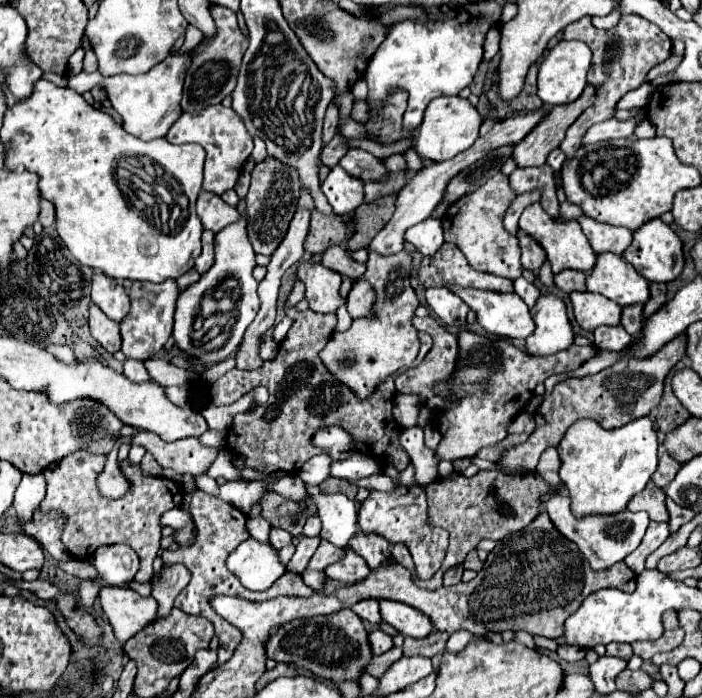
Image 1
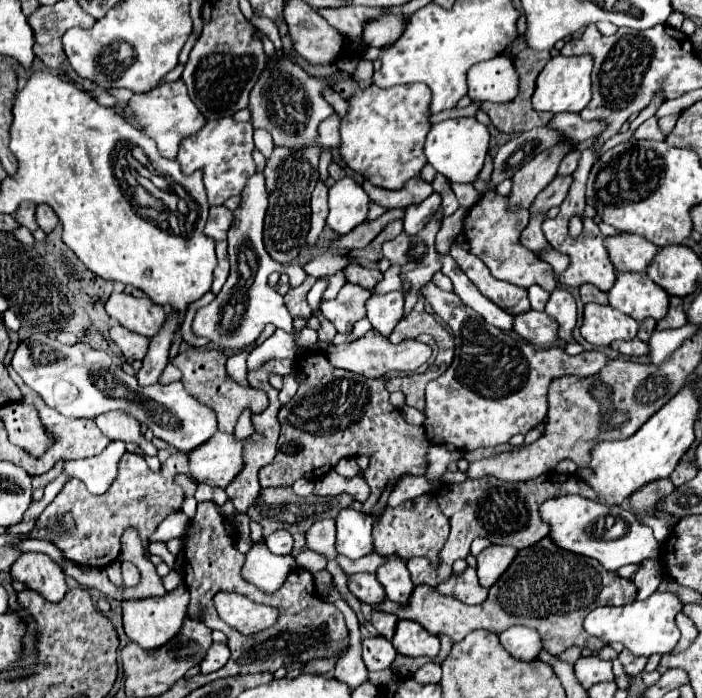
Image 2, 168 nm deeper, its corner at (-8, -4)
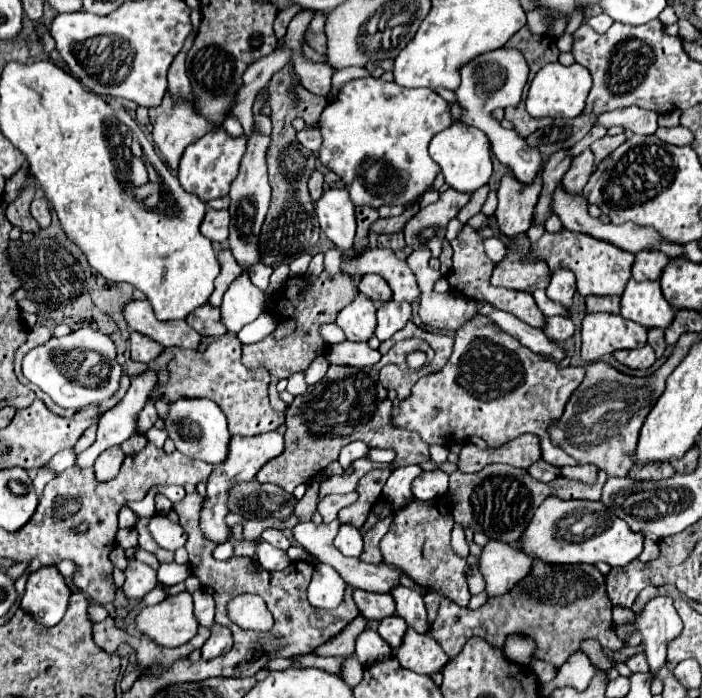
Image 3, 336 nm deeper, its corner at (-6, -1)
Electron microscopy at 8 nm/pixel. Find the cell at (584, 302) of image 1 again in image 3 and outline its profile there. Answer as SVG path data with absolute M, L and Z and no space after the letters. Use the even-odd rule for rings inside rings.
M586 314L582 322L582 360L594 362L604 354L614 354L616 350L634 350L646 346L646 328L628 322L620 314Z

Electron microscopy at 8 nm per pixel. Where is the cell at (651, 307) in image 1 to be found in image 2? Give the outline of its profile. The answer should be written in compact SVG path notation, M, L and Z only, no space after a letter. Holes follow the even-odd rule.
M670 297L670 307L668 307L668 313L666 317L662 317L662 321L656 323L656 329L662 331L662 329L672 329L672 327L682 327L686 325L686 313L682 309L682 299L680 297Z

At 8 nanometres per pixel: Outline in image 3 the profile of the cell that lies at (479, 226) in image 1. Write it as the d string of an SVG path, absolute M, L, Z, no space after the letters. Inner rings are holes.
M526 236L514 238L520 244L520 250L508 250L508 256L496 264L492 274L492 286L534 292L538 288L548 288L550 284L550 270L544 262L522 262L522 256L528 252L530 242Z

